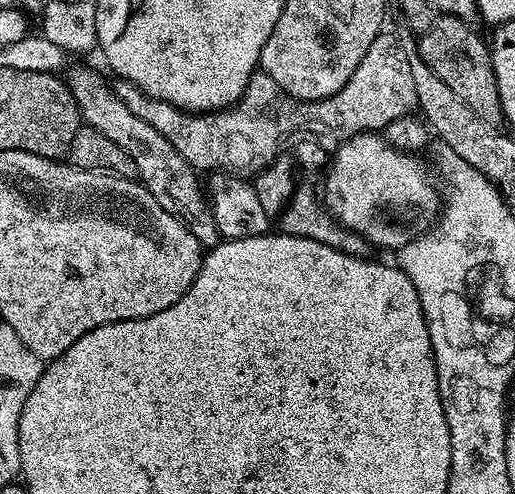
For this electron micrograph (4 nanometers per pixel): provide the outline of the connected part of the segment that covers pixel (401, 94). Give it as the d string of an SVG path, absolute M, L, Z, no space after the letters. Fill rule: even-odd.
M383 32L371 40L371 48L367 48L367 56L359 60L359 68L355 68L351 80L347 80L335 96L320 98L318 102L300 102L284 94L279 84L264 72L253 74L240 100L223 110L178 110L163 100L149 98L138 86L124 80L116 83L115 93L131 112L135 112L135 116L139 116L139 120L147 120L155 132L167 136L171 148L179 152L194 170L256 176L274 162L278 153L277 142L284 138L340 144L357 134L384 131L391 120L414 113L418 105L410 57L410 51L401 47L395 35Z

